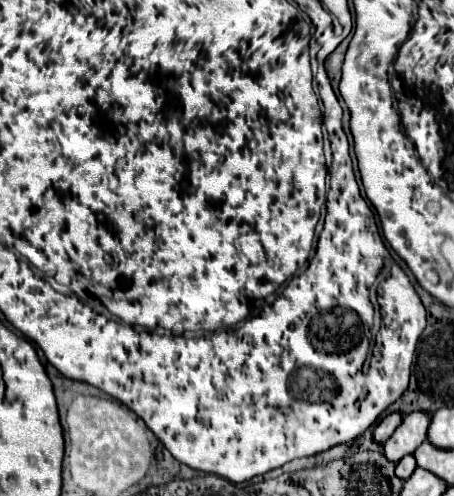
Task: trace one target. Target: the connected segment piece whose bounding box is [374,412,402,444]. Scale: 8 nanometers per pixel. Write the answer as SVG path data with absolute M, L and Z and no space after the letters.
M390 412L388 416L384 416L382 422L378 424L378 428L374 430L374 440L380 442L380 444L384 444L394 434L394 430L400 426L400 422L402 422L400 414L392 414Z

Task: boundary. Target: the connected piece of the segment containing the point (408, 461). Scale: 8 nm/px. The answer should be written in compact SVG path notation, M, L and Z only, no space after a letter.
M412 454L410 456L404 456L398 462L398 466L396 466L396 476L400 476L400 478L406 480L414 472L414 468L416 468L416 458L412 458Z

